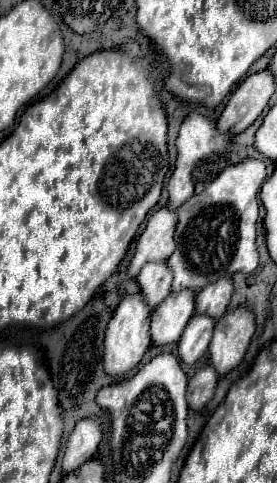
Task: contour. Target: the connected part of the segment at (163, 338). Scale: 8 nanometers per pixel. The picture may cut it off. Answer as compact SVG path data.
M183 289L179 293L169 293L151 315L151 339L153 345L177 343L187 321L195 311L195 293Z

